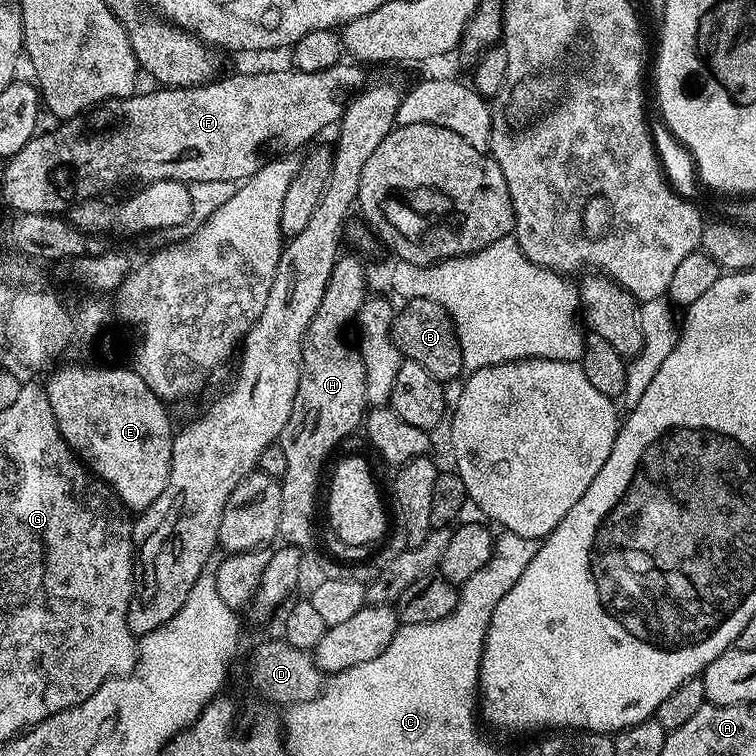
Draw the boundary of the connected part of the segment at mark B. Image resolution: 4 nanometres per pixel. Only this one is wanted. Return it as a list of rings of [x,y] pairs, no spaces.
[[[426,298],[407,301],[403,307],[395,313],[391,331],[392,340],[403,359],[418,362],[418,366],[423,366],[435,380],[441,382],[449,382],[459,372],[463,373],[462,346],[448,311],[438,306],[438,302]]]

